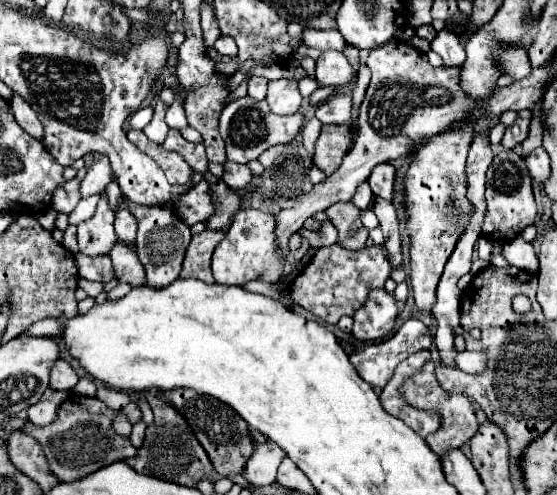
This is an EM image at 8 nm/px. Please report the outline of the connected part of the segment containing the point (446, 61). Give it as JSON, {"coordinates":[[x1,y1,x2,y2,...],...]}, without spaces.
{"coordinates":[[441,30,437,32,435,40,431,42,431,48,443,58,443,66,445,68,451,68,451,66,463,66,465,62,465,50,459,42,459,38,449,32,449,30]]}

